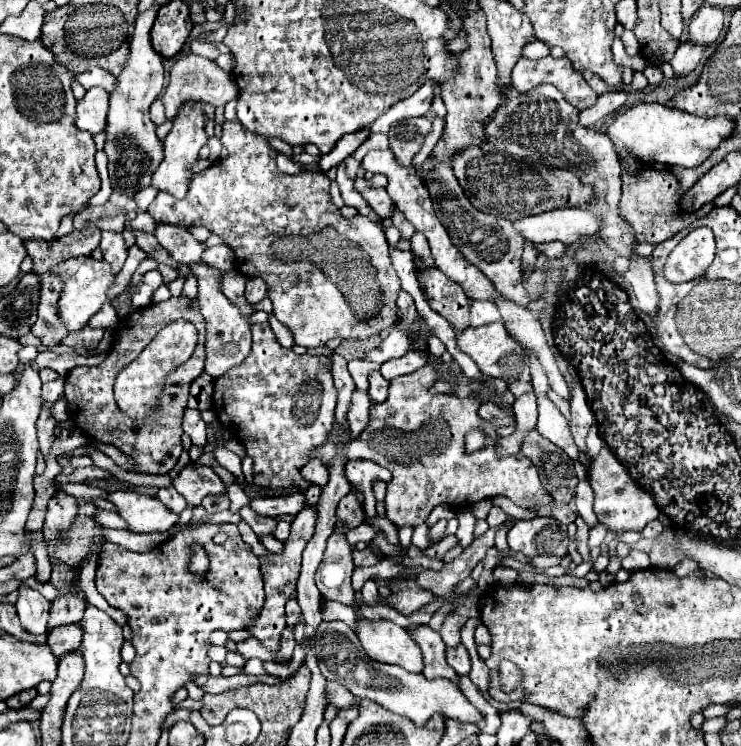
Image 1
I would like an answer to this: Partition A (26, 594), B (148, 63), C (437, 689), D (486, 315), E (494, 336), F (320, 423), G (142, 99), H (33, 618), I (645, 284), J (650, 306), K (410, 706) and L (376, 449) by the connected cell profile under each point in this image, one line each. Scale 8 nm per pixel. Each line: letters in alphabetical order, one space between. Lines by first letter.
A H
B G
C K
D
E
F
I J
L

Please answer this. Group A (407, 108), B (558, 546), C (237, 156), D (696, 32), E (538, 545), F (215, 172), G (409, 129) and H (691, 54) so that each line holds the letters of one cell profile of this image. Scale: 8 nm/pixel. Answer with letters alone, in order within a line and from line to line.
A
B E
C F
D
G
H

